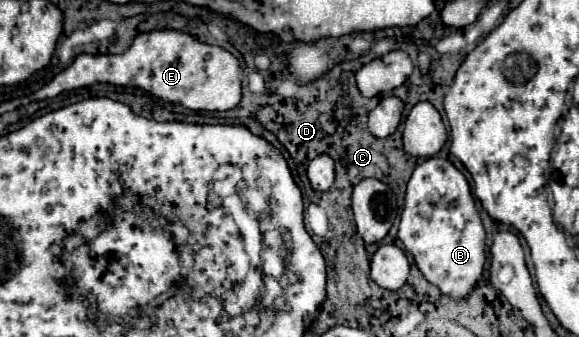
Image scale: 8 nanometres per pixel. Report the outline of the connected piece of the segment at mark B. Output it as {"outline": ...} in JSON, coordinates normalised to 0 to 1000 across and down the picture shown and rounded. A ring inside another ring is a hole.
{"outline":[[[739,469],[736,481],[729,481],[725,493],[718,493],[718,504],[712,510],[705,552],[701,552],[701,599],[691,647],[691,682],[687,682],[687,706],[698,718],[701,748],[712,754],[722,801],[732,813],[732,825],[756,849],[763,872],[777,878],[781,890],[805,890],[808,872],[826,849],[829,825],[832,825],[832,801],[836,801],[836,777],[839,777],[839,688],[832,671],[832,653],[822,629],[822,605],[812,570],[812,546],[801,528],[801,516],[794,504],[788,504],[788,493],[777,475],[763,469]]]}

